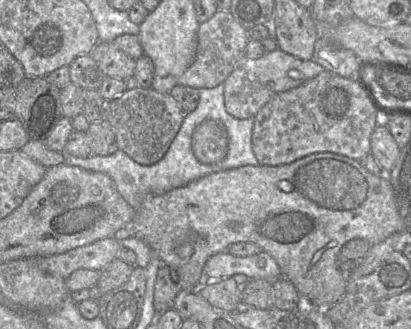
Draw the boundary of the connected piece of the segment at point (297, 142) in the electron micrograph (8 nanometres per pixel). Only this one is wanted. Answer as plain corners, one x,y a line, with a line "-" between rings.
323,71
298,87
275,93
258,111
254,117
252,149
263,166
289,164
322,152
361,160
370,153
371,135
379,122
361,77
352,80

